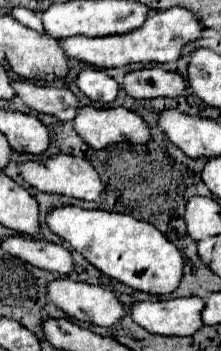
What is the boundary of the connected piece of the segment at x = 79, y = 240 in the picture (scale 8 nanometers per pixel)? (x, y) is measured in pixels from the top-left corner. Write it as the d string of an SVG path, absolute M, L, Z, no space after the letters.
M63 206L49 212L47 226L57 236L67 240L73 250L81 252L105 276L115 278L135 290L149 294L171 294L183 280L183 252L151 222L137 220L131 214Z

